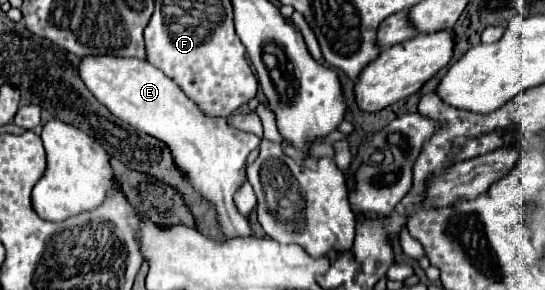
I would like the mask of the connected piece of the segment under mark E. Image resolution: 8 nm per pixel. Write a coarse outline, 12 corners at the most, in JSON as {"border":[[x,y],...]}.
{"border":[[86,55],[78,75],[118,119],[170,145],[218,207],[234,205],[256,135],[202,117],[148,61]]}

